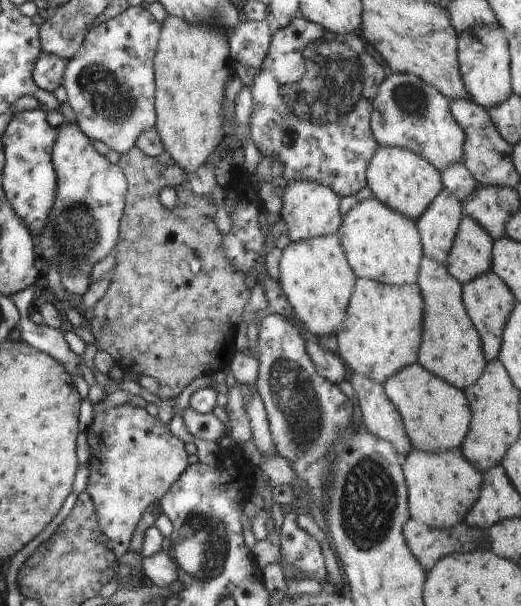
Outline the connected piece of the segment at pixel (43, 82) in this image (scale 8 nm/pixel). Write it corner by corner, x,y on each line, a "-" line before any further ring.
41,51
41,55
35,61
33,69
33,81
39,89
53,92
63,83
66,60
59,55
49,55

